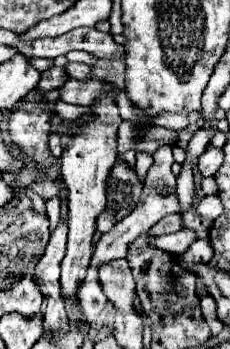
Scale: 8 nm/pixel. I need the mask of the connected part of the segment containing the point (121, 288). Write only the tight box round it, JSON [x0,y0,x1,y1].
[100,259,136,313]

